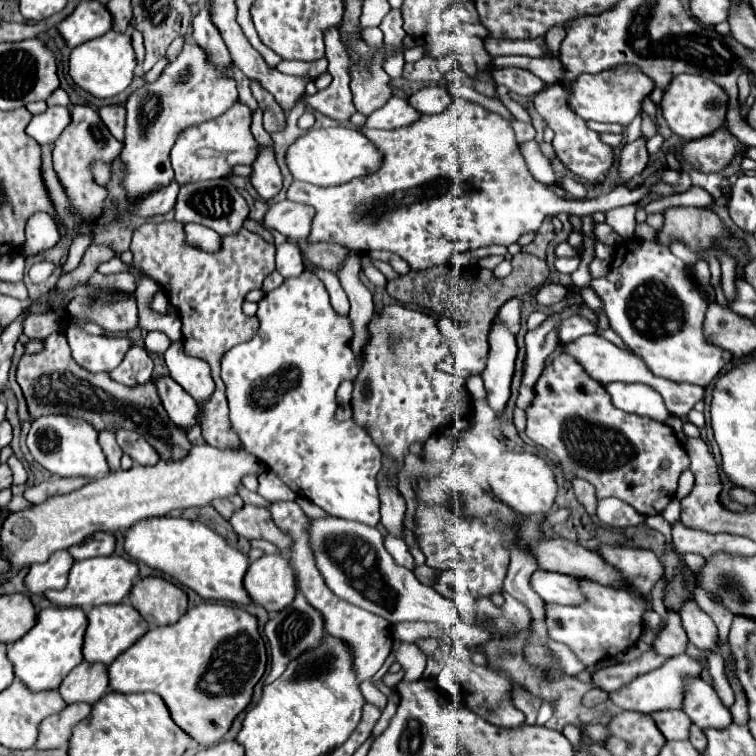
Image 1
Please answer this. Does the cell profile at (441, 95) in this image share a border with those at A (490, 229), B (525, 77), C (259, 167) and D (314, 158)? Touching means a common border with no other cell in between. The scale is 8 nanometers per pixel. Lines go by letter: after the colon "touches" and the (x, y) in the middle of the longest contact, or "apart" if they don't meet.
A: touches (441, 111)
B: apart
C: apart
D: apart

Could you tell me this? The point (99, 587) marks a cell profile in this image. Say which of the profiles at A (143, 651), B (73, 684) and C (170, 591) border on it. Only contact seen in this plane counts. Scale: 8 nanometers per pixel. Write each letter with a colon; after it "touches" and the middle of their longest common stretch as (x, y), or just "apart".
A: apart
B: apart
C: touches (131, 589)

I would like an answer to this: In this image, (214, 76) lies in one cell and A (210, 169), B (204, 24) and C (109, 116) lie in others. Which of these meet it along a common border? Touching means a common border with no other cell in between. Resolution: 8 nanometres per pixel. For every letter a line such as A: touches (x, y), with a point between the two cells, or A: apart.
A: touches (192, 126)
B: touches (209, 57)
C: touches (125, 123)

